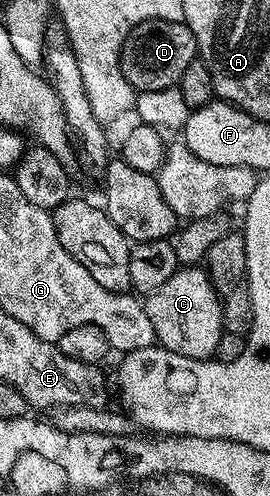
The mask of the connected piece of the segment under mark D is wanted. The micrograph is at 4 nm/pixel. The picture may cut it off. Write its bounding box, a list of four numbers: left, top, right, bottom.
[121,17,198,93]

